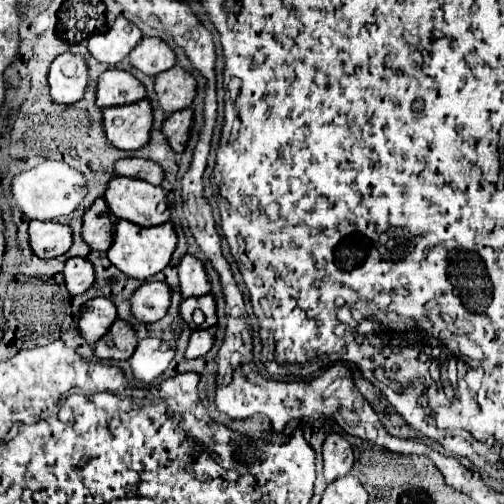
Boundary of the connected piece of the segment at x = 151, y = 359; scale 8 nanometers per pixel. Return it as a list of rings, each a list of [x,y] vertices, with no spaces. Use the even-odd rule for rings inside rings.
[[[159,338],[139,340],[135,354],[129,358],[135,378],[143,382],[153,382],[157,376],[161,376],[169,368],[175,352],[177,352],[175,346]]]

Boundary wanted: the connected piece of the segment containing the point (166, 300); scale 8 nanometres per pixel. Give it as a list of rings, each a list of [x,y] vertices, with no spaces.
[[[145,282],[131,296],[131,310],[139,322],[161,320],[171,306],[171,288],[165,282]]]

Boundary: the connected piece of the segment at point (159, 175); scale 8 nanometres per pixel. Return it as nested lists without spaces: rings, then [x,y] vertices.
[[[123,158],[115,164],[115,172],[119,176],[139,178],[139,180],[145,180],[149,184],[161,184],[165,178],[165,172],[157,162],[143,160],[143,158]]]

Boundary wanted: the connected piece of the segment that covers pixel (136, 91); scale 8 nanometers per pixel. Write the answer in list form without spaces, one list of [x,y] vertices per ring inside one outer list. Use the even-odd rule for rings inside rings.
[[[107,70],[99,78],[99,86],[97,86],[97,106],[99,108],[133,104],[145,96],[147,96],[145,86],[131,72]]]

